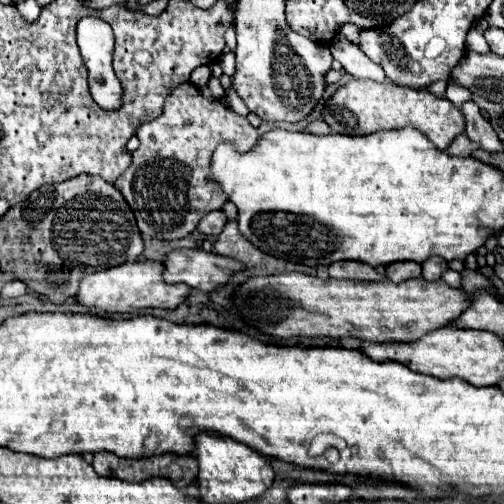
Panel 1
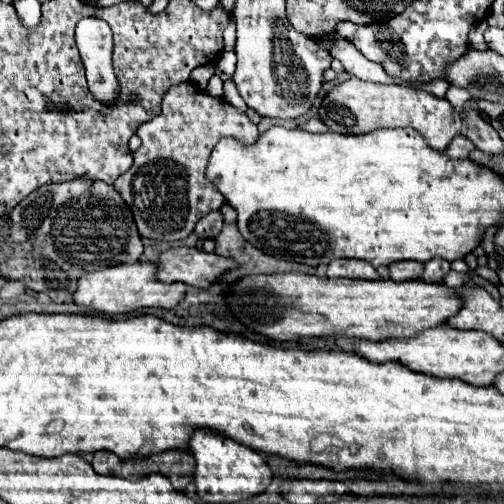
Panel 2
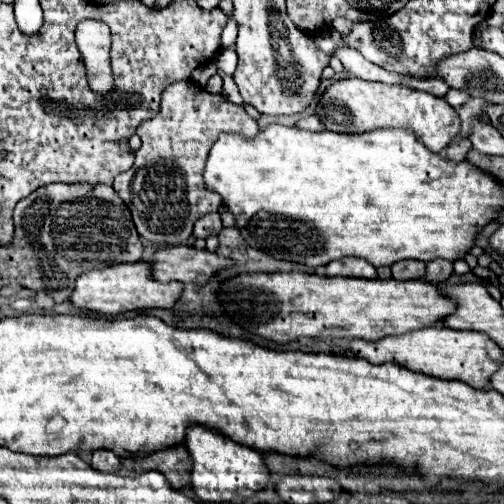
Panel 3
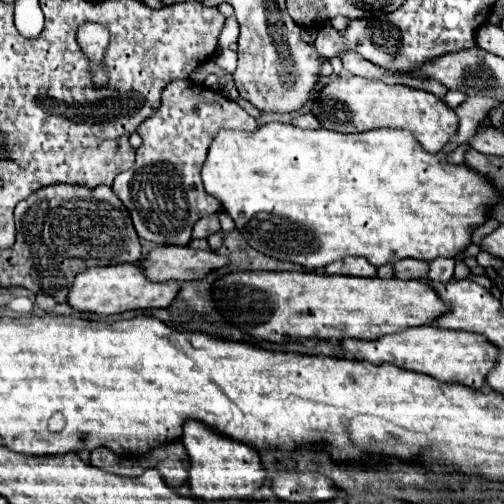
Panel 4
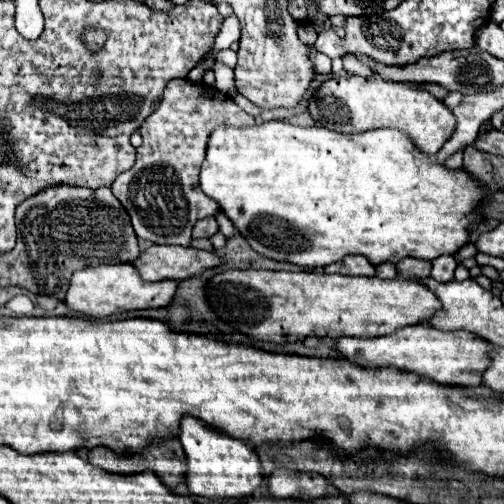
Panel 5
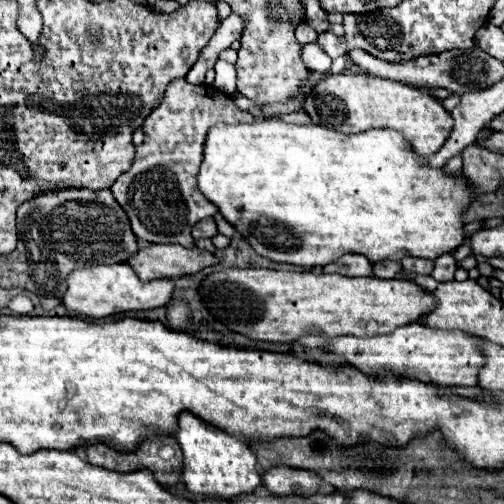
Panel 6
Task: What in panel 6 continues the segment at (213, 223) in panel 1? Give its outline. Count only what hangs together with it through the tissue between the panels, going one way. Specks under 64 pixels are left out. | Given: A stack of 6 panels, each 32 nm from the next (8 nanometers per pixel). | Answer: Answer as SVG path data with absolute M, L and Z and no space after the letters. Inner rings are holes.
M204 218L204 220L200 220L200 222L192 228L194 240L198 240L198 238L214 238L216 234L218 234L218 230L216 230L214 218Z

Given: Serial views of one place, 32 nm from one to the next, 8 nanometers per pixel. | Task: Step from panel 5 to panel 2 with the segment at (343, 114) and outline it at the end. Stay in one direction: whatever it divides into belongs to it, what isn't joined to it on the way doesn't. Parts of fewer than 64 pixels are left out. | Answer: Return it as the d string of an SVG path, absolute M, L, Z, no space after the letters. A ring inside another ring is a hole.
M350 78L348 82L338 84L326 98L320 110L322 122L332 132L338 134L368 134L378 128L414 128L418 130L432 148L446 150L454 136L462 132L464 122L460 120L460 112L446 98L436 98L430 92L416 90L402 84L376 84L358 78Z

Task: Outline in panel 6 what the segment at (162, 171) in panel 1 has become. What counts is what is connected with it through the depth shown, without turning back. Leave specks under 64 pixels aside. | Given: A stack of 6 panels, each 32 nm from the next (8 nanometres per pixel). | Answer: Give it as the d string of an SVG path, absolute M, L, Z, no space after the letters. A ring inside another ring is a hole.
M184 78L168 84L160 106L142 124L146 142L136 146L132 168L120 174L110 188L128 214L138 238L154 244L182 244L186 248L194 248L194 240L190 236L192 226L218 212L214 210L216 206L196 188L196 172L200 168L206 134L220 122L250 124L254 122L254 116L240 110L232 96L224 96L210 86L194 86Z

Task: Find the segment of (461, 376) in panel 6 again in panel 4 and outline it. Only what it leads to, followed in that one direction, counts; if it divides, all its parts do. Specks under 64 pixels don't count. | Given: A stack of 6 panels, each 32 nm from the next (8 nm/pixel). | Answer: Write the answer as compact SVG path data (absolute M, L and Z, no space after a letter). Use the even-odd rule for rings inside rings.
M418 326L408 328L408 332L398 332L382 336L378 340L356 340L348 338L342 344L342 350L348 358L366 360L372 364L394 364L412 372L428 374L440 382L460 382L474 390L486 384L488 372L496 366L500 350L482 334L464 332L464 330L444 330L438 326Z

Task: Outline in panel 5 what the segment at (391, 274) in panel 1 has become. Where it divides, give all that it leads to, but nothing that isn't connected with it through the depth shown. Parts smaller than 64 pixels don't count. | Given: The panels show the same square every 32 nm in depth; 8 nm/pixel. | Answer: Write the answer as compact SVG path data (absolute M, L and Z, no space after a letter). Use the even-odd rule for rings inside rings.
M404 258L396 264L400 278L428 278L432 264L428 260L418 258Z

